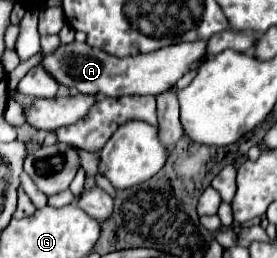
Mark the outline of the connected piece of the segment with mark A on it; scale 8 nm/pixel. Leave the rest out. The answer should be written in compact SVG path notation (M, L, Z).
M191 41L189 45L169 45L165 49L157 49L147 55L135 57L113 57L97 47L89 47L87 43L71 43L61 45L57 53L45 55L43 67L65 87L75 87L79 93L97 93L107 97L121 95L159 95L171 89L187 71L195 69L205 57L207 41Z

